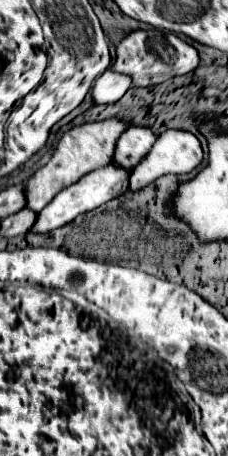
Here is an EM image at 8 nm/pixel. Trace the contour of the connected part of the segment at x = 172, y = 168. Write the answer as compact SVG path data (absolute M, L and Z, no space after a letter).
M169 129L167 133L157 137L147 157L131 171L127 191L139 191L147 183L167 173L173 175L191 173L201 163L201 159L203 159L201 143L193 133Z

